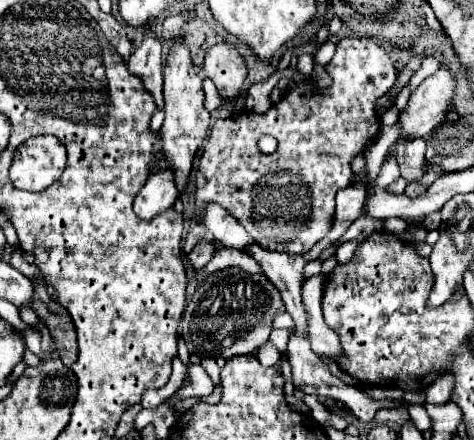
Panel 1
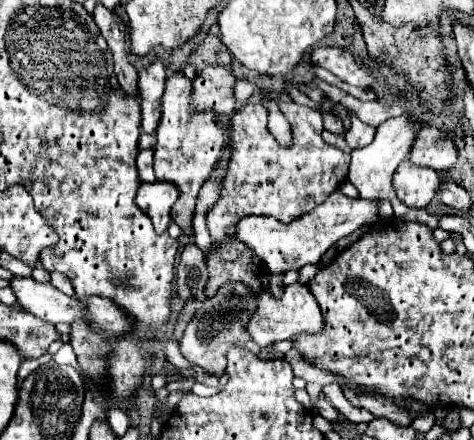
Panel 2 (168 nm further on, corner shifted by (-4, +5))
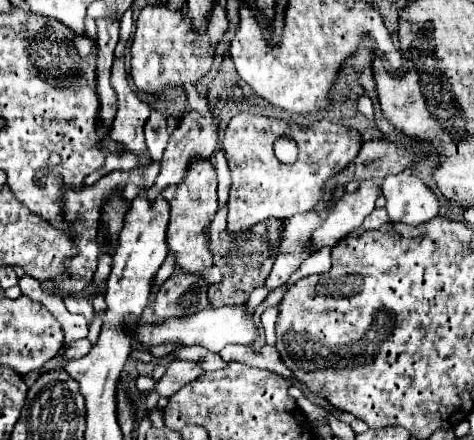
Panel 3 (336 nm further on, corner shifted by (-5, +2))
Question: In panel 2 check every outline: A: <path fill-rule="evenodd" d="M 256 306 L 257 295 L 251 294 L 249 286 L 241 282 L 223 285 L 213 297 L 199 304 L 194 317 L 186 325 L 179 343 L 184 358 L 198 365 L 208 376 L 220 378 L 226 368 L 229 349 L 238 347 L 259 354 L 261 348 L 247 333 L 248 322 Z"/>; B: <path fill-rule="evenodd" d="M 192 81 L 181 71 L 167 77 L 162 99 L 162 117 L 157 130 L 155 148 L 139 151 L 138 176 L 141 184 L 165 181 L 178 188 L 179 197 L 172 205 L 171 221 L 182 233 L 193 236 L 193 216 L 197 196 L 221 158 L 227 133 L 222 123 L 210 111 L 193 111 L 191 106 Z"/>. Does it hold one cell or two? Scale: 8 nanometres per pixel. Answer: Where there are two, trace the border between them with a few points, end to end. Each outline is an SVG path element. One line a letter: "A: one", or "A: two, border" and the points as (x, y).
A: one
B: two, border (153, 149), (152, 168), (156, 179)

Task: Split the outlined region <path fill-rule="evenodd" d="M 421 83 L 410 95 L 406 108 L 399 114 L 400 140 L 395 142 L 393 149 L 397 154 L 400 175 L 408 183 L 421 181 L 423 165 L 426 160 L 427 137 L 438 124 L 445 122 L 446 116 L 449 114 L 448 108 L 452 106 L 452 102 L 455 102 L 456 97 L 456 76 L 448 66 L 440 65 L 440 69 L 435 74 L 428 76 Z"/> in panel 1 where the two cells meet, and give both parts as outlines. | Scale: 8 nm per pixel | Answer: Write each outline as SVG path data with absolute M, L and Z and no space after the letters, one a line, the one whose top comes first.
M440 65L440 69L435 74L428 76L421 83L410 95L406 108L399 114L400 138L406 137L409 140L412 137L424 137L427 139L438 124L445 122L449 114L448 108L452 106L452 102L455 102L456 76L448 66Z
M401 137L395 142L394 151L397 154L397 162L400 166L400 175L408 183L412 181L421 181L423 176L423 165L425 152L427 148L427 139L424 137L412 137L406 139Z

